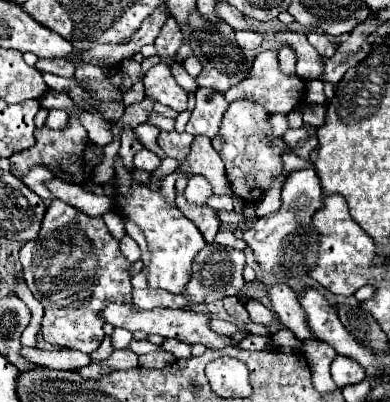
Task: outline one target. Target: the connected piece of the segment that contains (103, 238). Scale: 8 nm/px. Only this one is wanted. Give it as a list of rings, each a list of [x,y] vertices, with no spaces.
[[[60,199],[50,203],[36,241],[20,249],[20,263],[30,291],[44,305],[40,335],[56,347],[96,351],[104,339],[104,319],[98,311],[106,303],[132,303],[132,263],[120,253],[102,217],[82,215]]]

